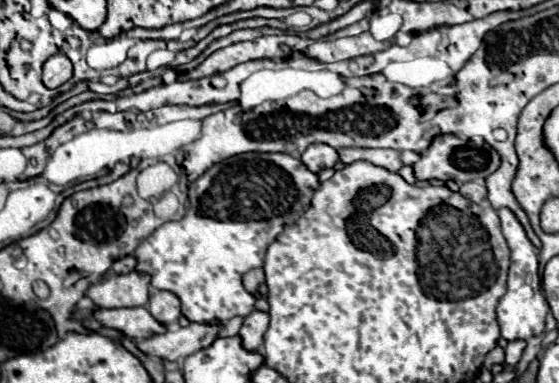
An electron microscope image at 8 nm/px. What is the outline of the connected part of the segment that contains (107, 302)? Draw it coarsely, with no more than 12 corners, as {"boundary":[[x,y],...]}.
{"boundary":[[129,272],[93,284],[99,308],[147,306],[151,280]]}

